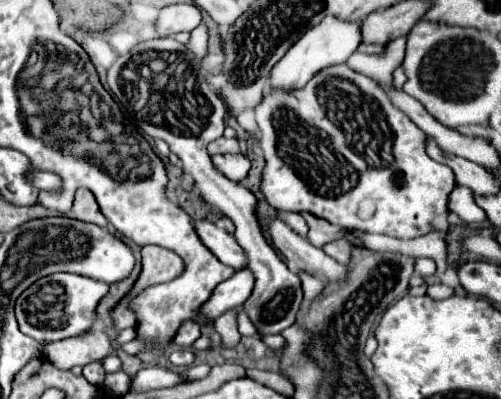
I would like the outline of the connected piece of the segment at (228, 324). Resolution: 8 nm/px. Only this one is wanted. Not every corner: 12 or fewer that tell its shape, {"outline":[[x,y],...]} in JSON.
{"outline":[[237,306],[215,320],[215,330],[225,346],[241,338],[237,330]]}

